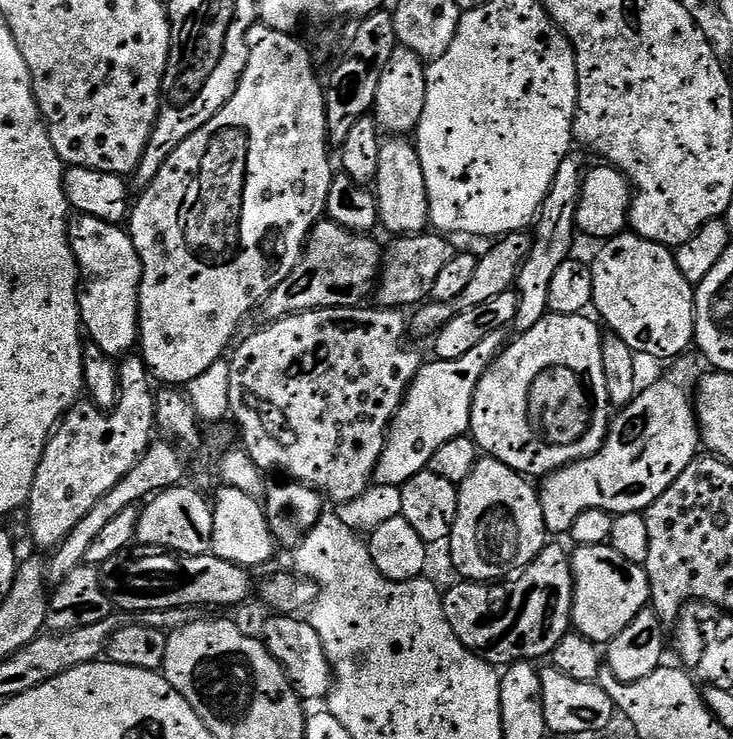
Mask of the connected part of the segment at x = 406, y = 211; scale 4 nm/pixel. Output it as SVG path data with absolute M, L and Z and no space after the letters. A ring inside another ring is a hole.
M394 136L381 143L374 193L379 223L383 227L388 227L395 234L419 234L429 227L430 202L426 194L426 174L422 174L422 162L411 139Z

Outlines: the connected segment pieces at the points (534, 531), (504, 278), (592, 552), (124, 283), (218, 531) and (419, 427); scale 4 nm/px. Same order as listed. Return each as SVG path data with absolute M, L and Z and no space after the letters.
M484 456L476 461L470 478L458 486L458 514L446 548L452 551L452 564L464 575L461 577L465 581L503 581L527 568L549 543L540 494L532 484L531 479L510 470L510 466L492 456Z
M522 231L511 232L499 242L493 243L496 245L485 256L479 257L478 270L474 270L474 278L470 281L470 286L466 286L466 290L462 290L458 298L450 302L438 302L437 300L425 302L411 313L410 324L415 335L417 332L420 336L435 337L440 328L446 326L446 322L450 322L450 318L454 318L458 313L470 310L474 306L482 306L482 302L490 302L490 298L498 298L498 294L513 291L518 274L532 249L532 241L533 237L527 231Z
M611 543L599 544L598 546L577 547L571 553L572 557L572 577L574 578L574 602L572 603L572 622L575 631L581 632L586 638L590 638L596 644L604 646L608 641L614 639L643 608L650 604L650 582L648 572L643 564L626 562L618 550L612 548Z
M76 214L68 221L68 245L70 250L74 250L74 258L83 277L80 322L87 339L107 356L123 358L129 355L140 339L142 282L142 262L131 235L119 224Z
M221 487L216 500L211 501L214 534L212 535L211 555L226 562L234 562L239 568L255 570L278 552L276 539L268 525L265 505L259 499L237 488Z
M498 331L490 334L490 338L482 338L482 342L462 354L462 358L432 358L429 364L428 361L421 363L420 372L413 378L402 406L388 428L388 441L382 450L382 458L376 464L374 480L377 485L404 485L414 478L414 474L427 469L430 458L434 458L434 453L445 442L469 431L474 390L478 390L482 374L486 374L505 347L504 335L503 331Z

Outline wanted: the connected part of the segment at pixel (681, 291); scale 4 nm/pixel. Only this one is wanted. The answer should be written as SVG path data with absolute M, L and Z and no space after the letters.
M628 230L613 236L611 240L603 241L601 248L604 249L597 254L596 261L591 261L590 264L594 278L592 302L595 315L603 321L606 328L608 323L607 331L622 338L622 342L626 342L626 346L630 346L630 350L641 357L653 356L656 360L669 362L683 357L687 353L684 351L688 347L691 349L696 339L696 290L689 280L682 278L675 251Z

